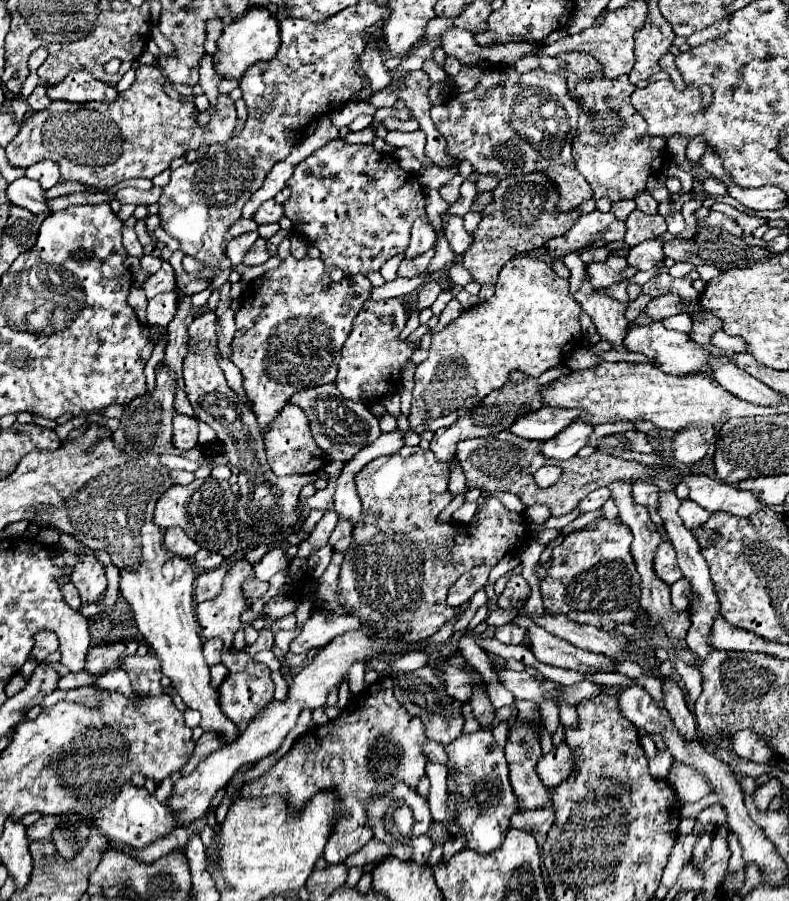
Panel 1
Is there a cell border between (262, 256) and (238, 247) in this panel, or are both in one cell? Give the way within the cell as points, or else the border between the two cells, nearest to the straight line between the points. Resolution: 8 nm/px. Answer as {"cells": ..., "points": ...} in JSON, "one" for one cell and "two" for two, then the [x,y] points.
{"cells":"two","points":[[242,262],[244,256],[247,254],[247,251],[253,246],[253,243],[255,243],[255,241],[258,238],[260,238]]}

